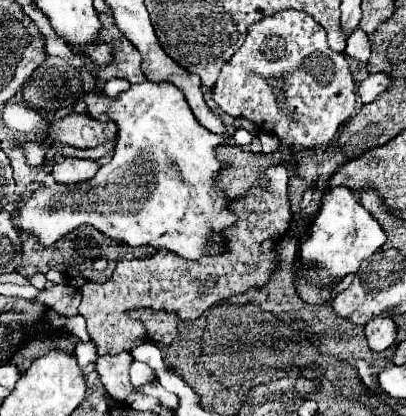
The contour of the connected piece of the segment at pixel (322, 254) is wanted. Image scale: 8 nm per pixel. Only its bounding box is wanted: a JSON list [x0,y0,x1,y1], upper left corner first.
[299,186,387,286]

